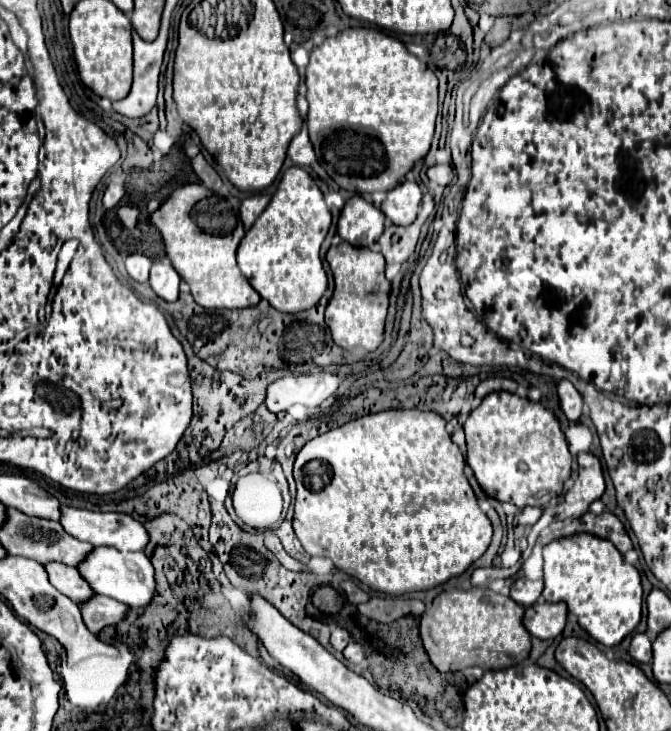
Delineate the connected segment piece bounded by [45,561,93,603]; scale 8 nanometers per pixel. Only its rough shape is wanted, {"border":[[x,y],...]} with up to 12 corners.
{"border":[[45,563],[49,583],[75,603],[93,597],[75,567]]}

